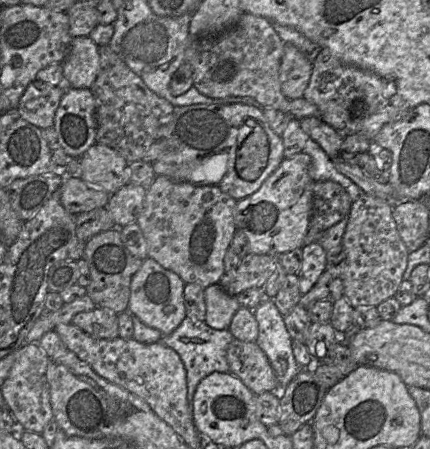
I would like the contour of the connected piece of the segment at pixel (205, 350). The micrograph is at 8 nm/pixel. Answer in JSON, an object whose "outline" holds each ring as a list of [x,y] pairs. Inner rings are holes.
{"outline":[[[185,317],[182,323],[169,335],[162,337],[160,343],[175,350],[186,369],[186,381],[187,381],[187,399],[189,403],[192,403],[192,399],[198,383],[212,372],[229,372],[229,365],[226,358],[227,348],[234,339],[229,329],[217,330],[210,327],[205,321],[193,321],[189,317]]]}

